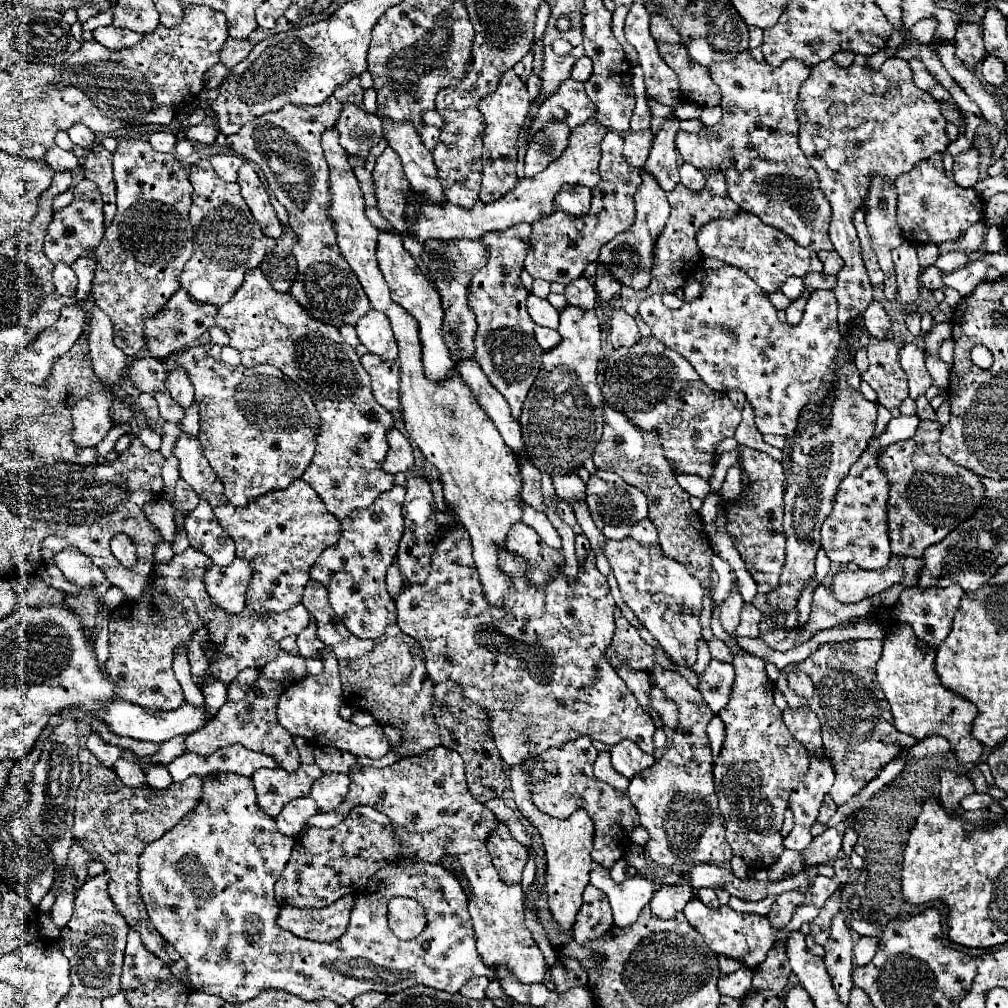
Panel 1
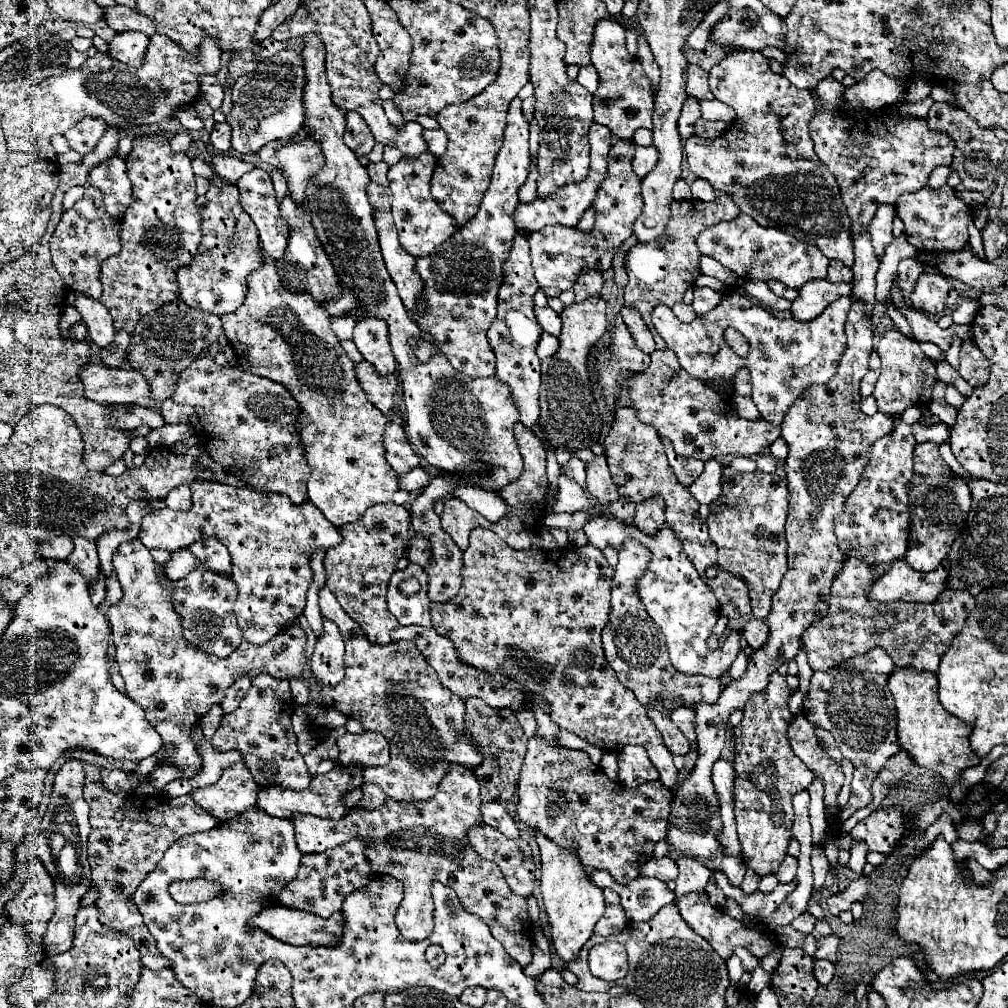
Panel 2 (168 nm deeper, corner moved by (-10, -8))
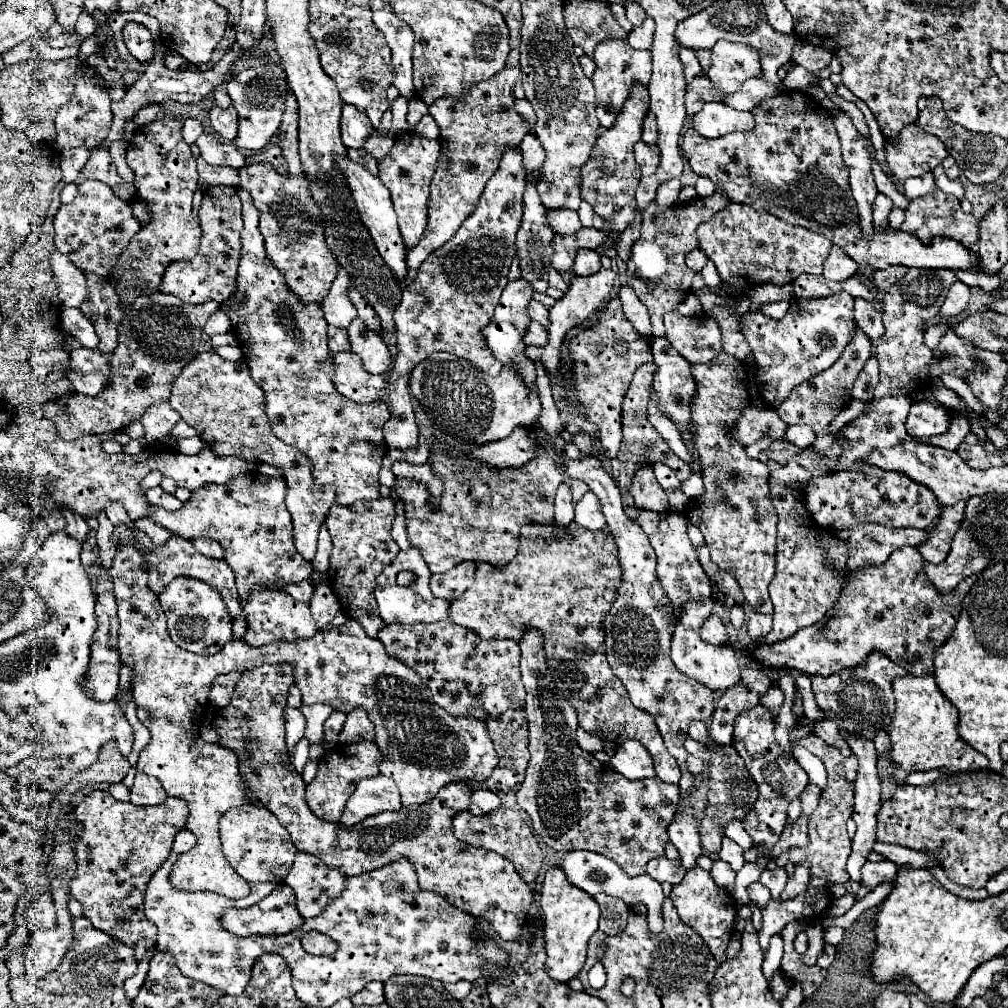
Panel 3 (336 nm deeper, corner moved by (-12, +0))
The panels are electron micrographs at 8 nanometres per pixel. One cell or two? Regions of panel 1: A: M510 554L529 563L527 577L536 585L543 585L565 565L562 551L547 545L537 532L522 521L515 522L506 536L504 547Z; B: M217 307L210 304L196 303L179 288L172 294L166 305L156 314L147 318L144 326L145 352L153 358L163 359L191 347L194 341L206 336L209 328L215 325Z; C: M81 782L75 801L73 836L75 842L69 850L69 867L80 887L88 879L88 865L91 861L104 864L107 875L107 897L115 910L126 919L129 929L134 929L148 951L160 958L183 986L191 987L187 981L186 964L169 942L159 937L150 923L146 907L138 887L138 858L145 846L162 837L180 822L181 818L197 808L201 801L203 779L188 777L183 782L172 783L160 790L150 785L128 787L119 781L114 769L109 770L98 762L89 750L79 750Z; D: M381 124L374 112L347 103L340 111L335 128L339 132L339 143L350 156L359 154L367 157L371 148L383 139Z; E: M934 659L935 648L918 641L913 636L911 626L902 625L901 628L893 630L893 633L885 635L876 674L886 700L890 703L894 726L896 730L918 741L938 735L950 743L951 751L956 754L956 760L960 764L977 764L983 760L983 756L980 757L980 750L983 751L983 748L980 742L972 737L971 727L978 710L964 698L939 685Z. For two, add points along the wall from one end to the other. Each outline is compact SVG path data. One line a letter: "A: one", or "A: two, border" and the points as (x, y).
A: one
B: one
C: two, border (75, 841), (89, 854), (92, 860)
D: one
E: one

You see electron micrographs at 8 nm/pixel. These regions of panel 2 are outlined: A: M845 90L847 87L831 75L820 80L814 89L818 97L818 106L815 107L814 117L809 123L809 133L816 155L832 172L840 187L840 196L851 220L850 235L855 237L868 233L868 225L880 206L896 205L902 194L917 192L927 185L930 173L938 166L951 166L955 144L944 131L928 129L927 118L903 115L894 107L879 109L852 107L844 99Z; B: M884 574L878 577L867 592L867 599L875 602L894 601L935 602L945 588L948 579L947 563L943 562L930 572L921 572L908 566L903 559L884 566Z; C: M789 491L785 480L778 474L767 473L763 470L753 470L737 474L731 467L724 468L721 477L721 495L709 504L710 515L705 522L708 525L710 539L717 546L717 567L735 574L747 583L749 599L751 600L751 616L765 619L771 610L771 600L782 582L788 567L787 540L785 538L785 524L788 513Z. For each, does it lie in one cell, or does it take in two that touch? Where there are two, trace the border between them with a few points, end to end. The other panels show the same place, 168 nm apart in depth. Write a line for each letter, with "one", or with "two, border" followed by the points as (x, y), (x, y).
A: one
B: one
C: one

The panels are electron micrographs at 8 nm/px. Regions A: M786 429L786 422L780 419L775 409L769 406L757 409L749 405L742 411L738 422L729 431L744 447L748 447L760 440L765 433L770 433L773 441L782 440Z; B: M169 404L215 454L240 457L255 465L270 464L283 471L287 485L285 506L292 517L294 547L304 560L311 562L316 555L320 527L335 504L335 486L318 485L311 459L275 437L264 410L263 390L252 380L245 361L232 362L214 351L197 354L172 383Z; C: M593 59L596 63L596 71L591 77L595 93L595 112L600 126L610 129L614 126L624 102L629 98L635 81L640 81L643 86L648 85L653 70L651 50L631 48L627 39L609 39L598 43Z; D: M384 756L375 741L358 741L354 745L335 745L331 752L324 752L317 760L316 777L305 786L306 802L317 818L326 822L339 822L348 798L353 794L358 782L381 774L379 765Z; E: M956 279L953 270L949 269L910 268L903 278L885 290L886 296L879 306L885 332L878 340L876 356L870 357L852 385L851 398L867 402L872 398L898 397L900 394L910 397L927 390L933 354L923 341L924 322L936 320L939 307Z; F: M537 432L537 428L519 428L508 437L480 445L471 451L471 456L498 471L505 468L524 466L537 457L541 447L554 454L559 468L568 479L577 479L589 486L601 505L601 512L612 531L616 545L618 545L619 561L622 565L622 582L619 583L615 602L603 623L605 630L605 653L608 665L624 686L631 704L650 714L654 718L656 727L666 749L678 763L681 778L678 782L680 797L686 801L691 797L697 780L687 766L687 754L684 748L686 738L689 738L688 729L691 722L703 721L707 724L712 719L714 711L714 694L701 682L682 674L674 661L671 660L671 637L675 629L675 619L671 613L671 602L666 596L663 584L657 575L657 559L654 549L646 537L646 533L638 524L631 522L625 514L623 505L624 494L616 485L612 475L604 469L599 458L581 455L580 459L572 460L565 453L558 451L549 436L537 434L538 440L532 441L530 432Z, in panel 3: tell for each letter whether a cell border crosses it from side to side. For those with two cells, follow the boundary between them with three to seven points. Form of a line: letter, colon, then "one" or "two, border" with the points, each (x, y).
A: one
B: one
C: one
D: one
E: two, border (875, 356), (878, 363), (878, 380), (873, 389), (873, 397)
F: one

